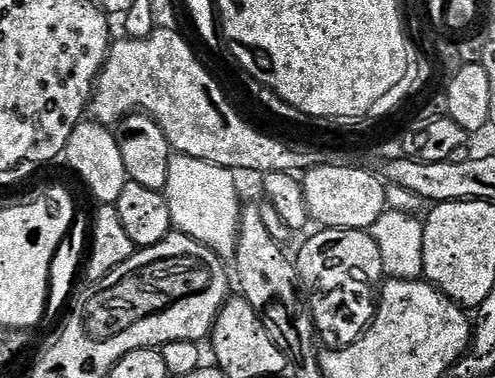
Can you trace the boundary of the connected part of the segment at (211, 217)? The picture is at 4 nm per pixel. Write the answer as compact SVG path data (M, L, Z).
M174 153L167 168L167 182L164 188L165 199L171 208L171 220L180 233L191 240L206 246L210 252L222 260L229 260L237 253L237 229L241 223L243 202L237 199L238 175L232 170L192 158L186 154Z

